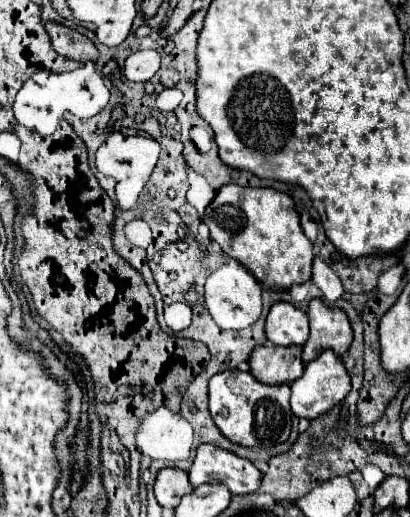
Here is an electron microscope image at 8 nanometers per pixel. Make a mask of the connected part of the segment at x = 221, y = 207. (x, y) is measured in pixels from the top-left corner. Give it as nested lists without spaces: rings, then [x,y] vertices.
[[[224,185],[210,207],[204,211],[204,223],[210,227],[210,237],[228,253],[240,261],[262,287],[290,289],[292,285],[306,283],[312,269],[312,241],[300,227],[298,213],[290,195],[276,189]]]

